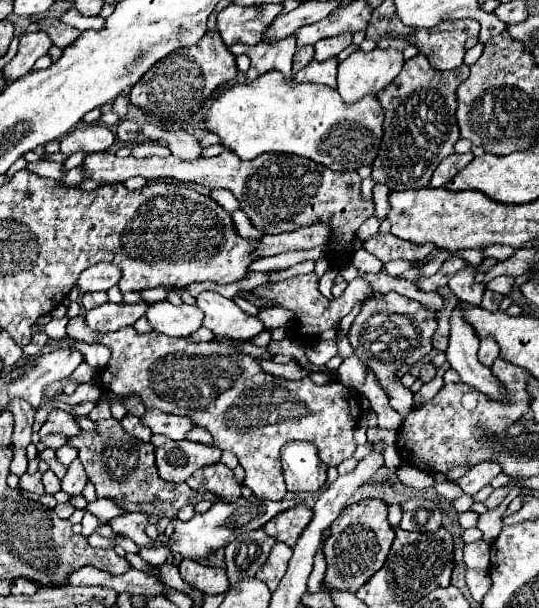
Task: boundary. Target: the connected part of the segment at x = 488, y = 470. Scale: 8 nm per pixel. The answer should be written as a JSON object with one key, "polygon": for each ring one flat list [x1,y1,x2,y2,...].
{"polygon":[[485,463,485,465,475,465,473,469,469,469,461,479,457,479,457,485,463,489,463,493,467,495,475,495,481,487,489,485,491,479,495,475,501,473,501,467,499,465,491,465,491,463]]}

